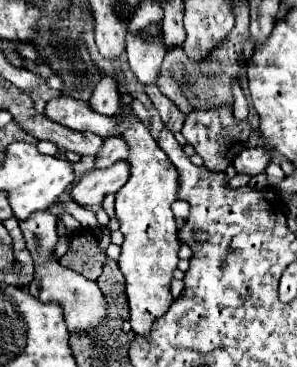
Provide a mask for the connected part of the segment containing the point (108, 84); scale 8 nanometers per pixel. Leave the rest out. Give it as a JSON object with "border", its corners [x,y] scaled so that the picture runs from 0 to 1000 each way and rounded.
{"border":[[[354,202],[333,218],[333,229],[320,234],[313,262],[300,272],[300,289],[320,305],[354,311],[354,316],[401,311],[401,300],[407,300],[407,262],[401,262],[401,245],[394,245],[394,229],[387,229],[387,213],[380,207],[360,207]]]}

